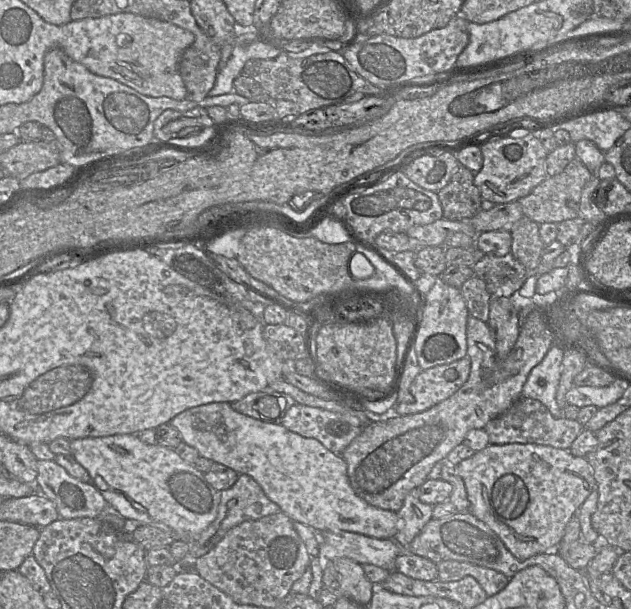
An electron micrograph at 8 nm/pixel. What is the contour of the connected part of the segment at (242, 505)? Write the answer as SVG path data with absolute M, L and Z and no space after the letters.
M240 474L231 488L220 491L220 493L221 499L215 520L197 539L191 542L189 553L178 562L178 569L188 566L194 567L195 560L209 552L231 528L244 521L258 520L281 511L280 507L266 496L257 481L246 474Z

